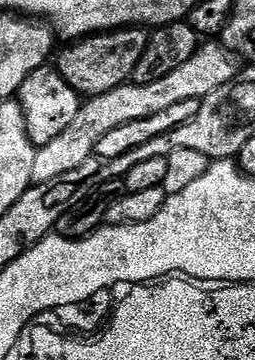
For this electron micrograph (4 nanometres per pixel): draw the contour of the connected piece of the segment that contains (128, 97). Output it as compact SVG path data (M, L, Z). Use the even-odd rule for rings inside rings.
M207 40L200 45L197 52L193 52L193 60L188 60L186 64L181 64L181 68L169 72L169 76L161 76L161 80L153 80L153 84L137 84L130 81L126 86L113 88L113 92L105 92L105 96L86 99L80 105L73 124L69 124L69 128L65 128L65 132L61 132L61 136L49 140L49 144L36 149L33 156L32 183L57 180L57 176L65 176L65 172L73 172L73 168L81 168L81 164L85 164L85 160L92 158L97 144L101 144L103 137L108 132L113 132L113 128L121 128L121 124L133 124L133 120L145 120L145 116L165 112L165 108L169 108L172 104L181 104L181 100L201 100L205 96L209 96L209 92L217 92L217 88L225 88L225 84L229 84L235 79L237 73L235 65L237 65L237 59L231 51L226 50L218 41Z

